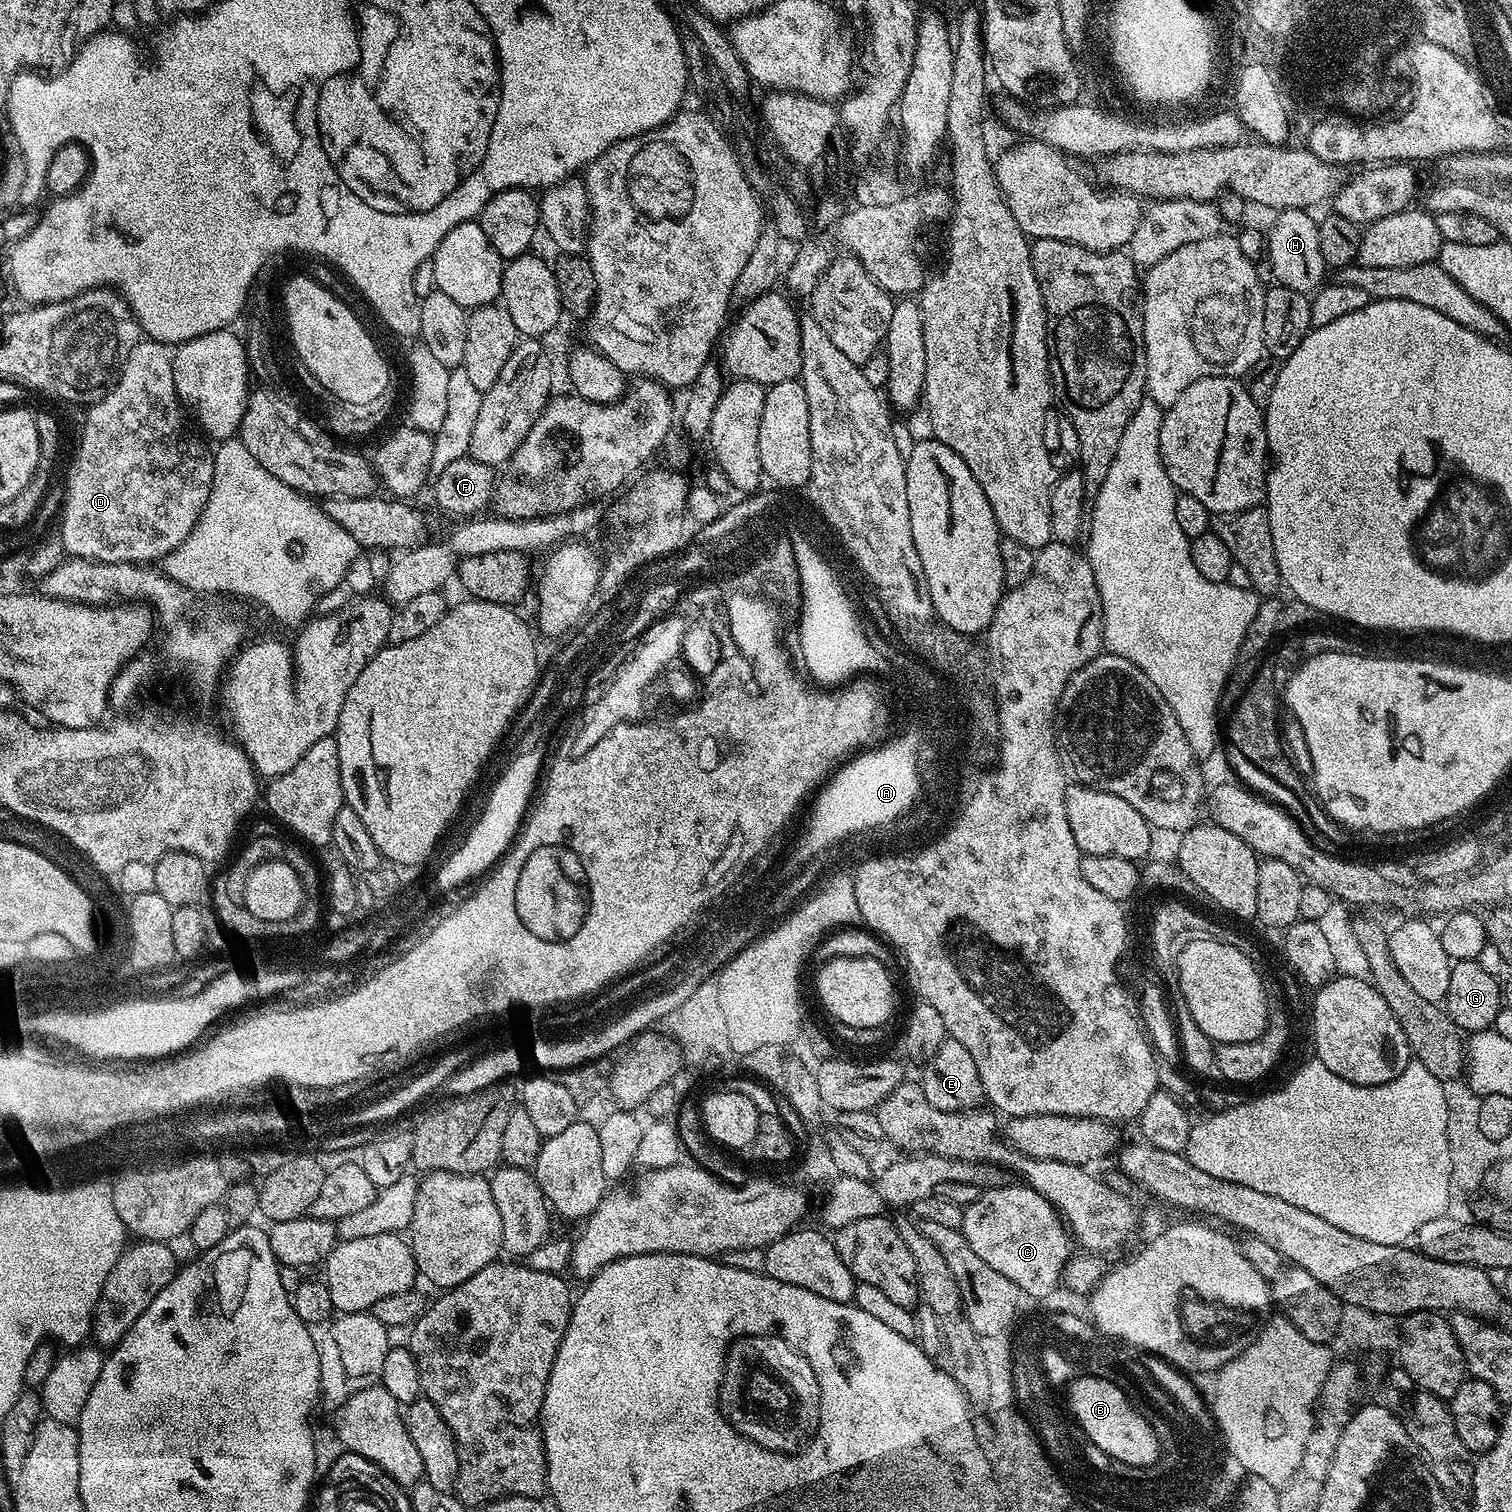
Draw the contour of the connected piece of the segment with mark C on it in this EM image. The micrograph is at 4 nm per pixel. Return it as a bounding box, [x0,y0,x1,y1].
[962,1182,1074,1298]

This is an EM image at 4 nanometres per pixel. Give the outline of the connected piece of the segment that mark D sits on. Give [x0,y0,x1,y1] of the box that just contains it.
[58,338,214,565]

